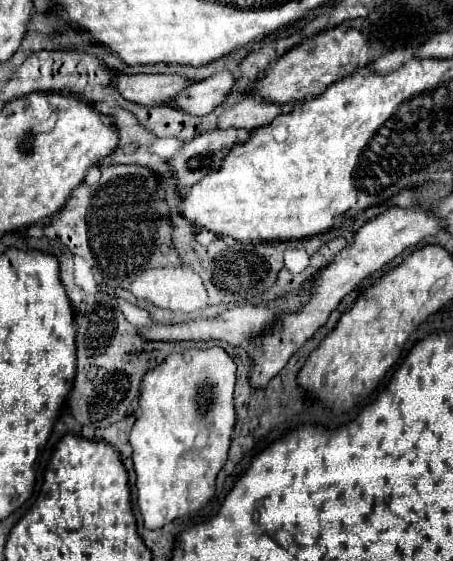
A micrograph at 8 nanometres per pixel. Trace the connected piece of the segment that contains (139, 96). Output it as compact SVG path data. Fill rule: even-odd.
M119 74L113 78L113 86L125 100L143 106L167 104L189 84L177 74Z

